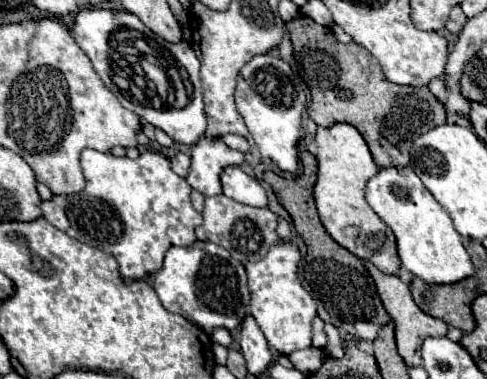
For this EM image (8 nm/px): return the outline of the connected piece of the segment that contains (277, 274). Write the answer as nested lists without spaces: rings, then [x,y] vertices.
[[[278,241],[268,249],[268,255],[260,261],[248,261],[248,289],[250,289],[250,313],[268,339],[268,345],[282,355],[290,355],[296,349],[312,345],[312,319],[316,317],[316,303],[312,295],[302,287],[298,279],[300,251],[290,241]]]

